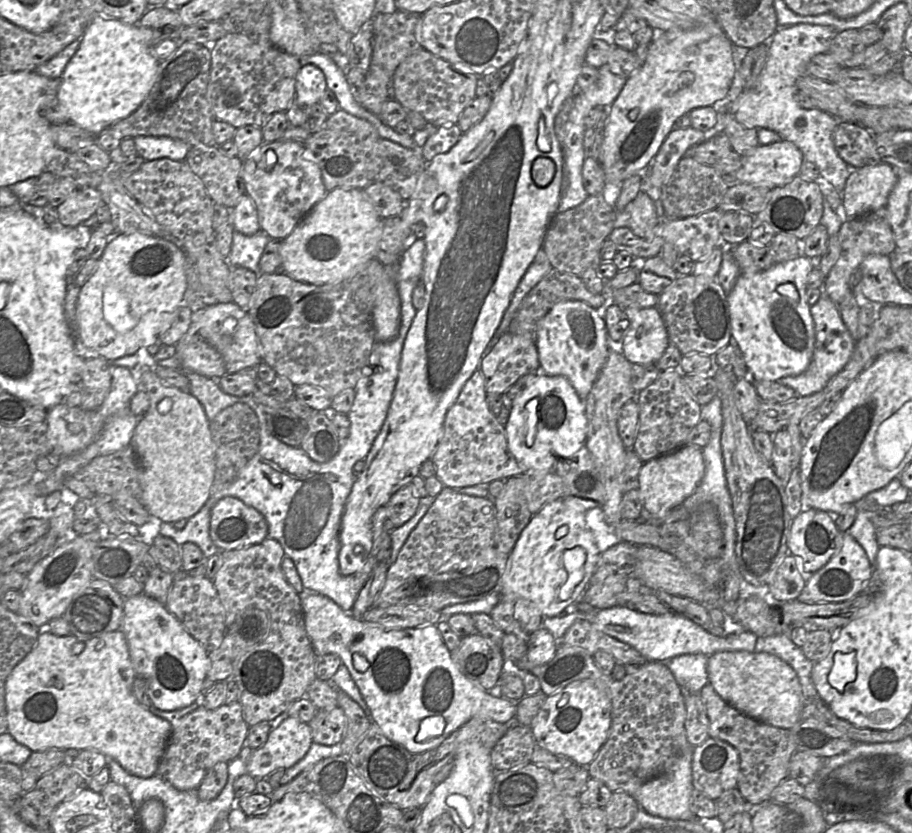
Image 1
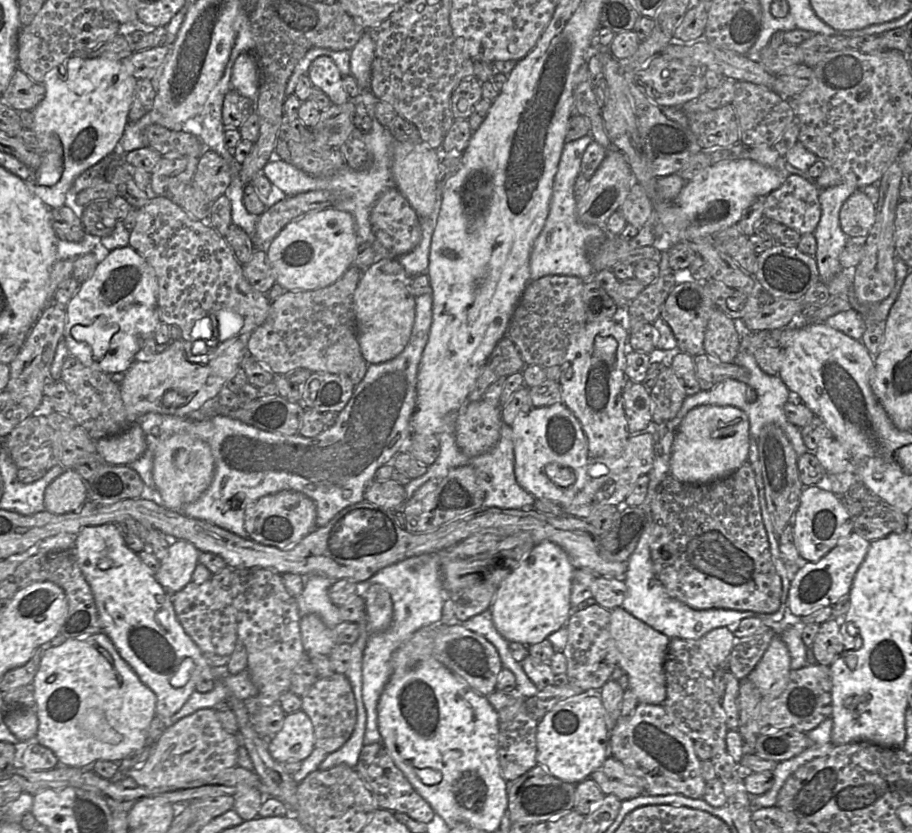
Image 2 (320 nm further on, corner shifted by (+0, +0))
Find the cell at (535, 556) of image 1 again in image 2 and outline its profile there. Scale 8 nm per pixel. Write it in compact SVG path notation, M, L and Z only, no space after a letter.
M535 544L521 563L497 588L490 607L497 631L508 641L525 646L537 644L566 626L571 615L573 566L567 553L557 544Z

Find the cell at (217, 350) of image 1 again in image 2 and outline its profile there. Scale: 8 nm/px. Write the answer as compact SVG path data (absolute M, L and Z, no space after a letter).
M232 337L223 342L217 342L217 340L212 341L212 343L213 342L216 343L214 346L212 347L210 346L209 351L206 351L205 353L201 353L201 354L193 354L191 350L192 342L187 342L183 339L173 340L170 347L166 349L164 352L156 353L155 355L148 357L147 359L142 361L134 361L133 364L130 366L130 368L125 372L125 377L123 381L119 384L122 399L128 413L130 415L134 415L136 418L139 418L140 416L149 412L167 414L175 417L188 417L191 414L200 413L201 410L205 408L208 401L212 398L215 398L221 392L221 390L226 386L226 383L229 381L229 379L234 375L237 369L241 367L242 360L246 355L246 347L244 346L244 343L241 341L239 337Z

